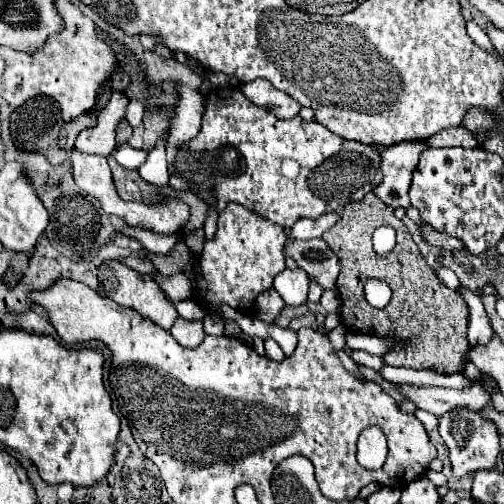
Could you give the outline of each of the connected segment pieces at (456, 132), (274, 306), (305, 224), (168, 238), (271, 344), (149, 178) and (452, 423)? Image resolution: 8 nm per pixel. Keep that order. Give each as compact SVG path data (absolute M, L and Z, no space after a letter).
M452 127L448 131L440 131L428 137L424 143L428 143L428 147L464 147L464 149L474 149L478 145L476 137L464 127Z
M274 289L264 291L264 295L260 295L260 299L256 301L256 317L260 317L266 323L272 323L276 315L282 311L282 307L284 307L284 301Z
M326 213L318 219L298 219L290 231L288 231L288 239L314 239L314 237L322 237L322 233L326 229L330 229L336 221L340 221L340 213Z
M124 225L124 227L120 227L120 233L138 239L148 251L166 255L166 253L172 251L172 247L176 245L178 239L184 239L184 233L186 233L186 231L182 231L182 235L156 235L156 233L148 231L148 229L136 229L136 227Z
M266 339L264 341L265 354L266 357L270 357L270 359L274 359L274 361L282 361L286 355L284 355L284 351L278 347L278 343L274 341L274 339Z
M166 135L158 141L154 151L148 153L146 163L142 163L138 169L140 177L154 187L166 187L168 185L170 175L168 175L168 163L166 163L164 151L166 151Z
M458 407L456 411L440 415L438 433L450 451L450 465L452 465L452 473L456 479L462 479L468 473L476 473L482 469L488 471L496 465L496 457L500 453L496 425L490 419L482 417L480 411L470 411L466 407Z

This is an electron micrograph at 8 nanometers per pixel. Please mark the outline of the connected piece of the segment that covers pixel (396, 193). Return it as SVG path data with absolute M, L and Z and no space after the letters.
M422 141L414 143L396 143L382 153L382 181L372 189L372 193L392 209L410 207L408 187L412 171L418 163L420 153L428 149Z

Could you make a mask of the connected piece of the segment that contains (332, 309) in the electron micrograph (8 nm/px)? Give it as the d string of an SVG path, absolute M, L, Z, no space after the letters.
M336 289L324 291L324 295L322 295L322 299L320 299L320 305L324 307L326 313L338 313L338 311L340 311L340 297L338 297Z

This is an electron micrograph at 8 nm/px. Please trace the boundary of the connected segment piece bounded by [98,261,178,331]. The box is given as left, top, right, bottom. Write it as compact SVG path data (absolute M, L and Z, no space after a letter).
M106 261L102 263L100 267L100 273L98 273L98 279L100 279L100 289L98 293L108 297L108 299L114 299L116 303L120 303L122 307L130 307L134 309L138 315L142 315L144 319L150 319L152 323L156 323L158 327L162 329L170 329L174 325L174 321L178 319L178 313L174 309L174 305L166 299L164 291L148 277L148 275L140 275L138 271L126 267L124 263L120 261Z

